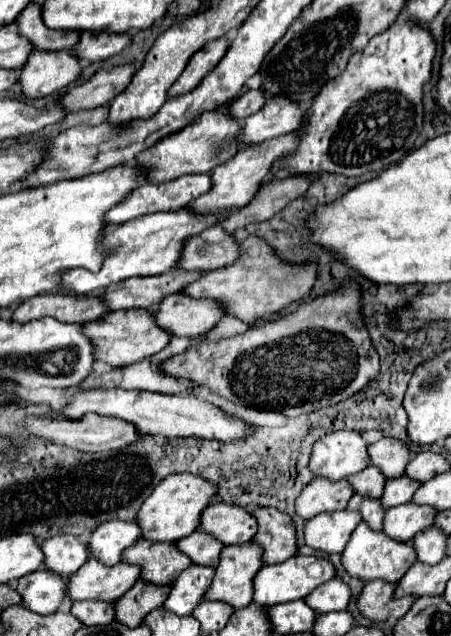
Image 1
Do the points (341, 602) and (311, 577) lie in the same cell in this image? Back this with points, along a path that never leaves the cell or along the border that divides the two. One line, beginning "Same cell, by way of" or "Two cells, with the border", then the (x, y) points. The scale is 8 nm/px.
Two cells, with the border (304, 599), (307, 595), (309, 595), (311, 591), (316, 590), (318, 586), (321, 586), (323, 583), (329, 582), (331, 579), (336, 578)

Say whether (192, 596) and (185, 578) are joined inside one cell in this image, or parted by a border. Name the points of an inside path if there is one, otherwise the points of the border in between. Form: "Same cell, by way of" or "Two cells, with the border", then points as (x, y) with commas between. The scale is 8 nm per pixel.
Same cell, by way of (190, 589)

